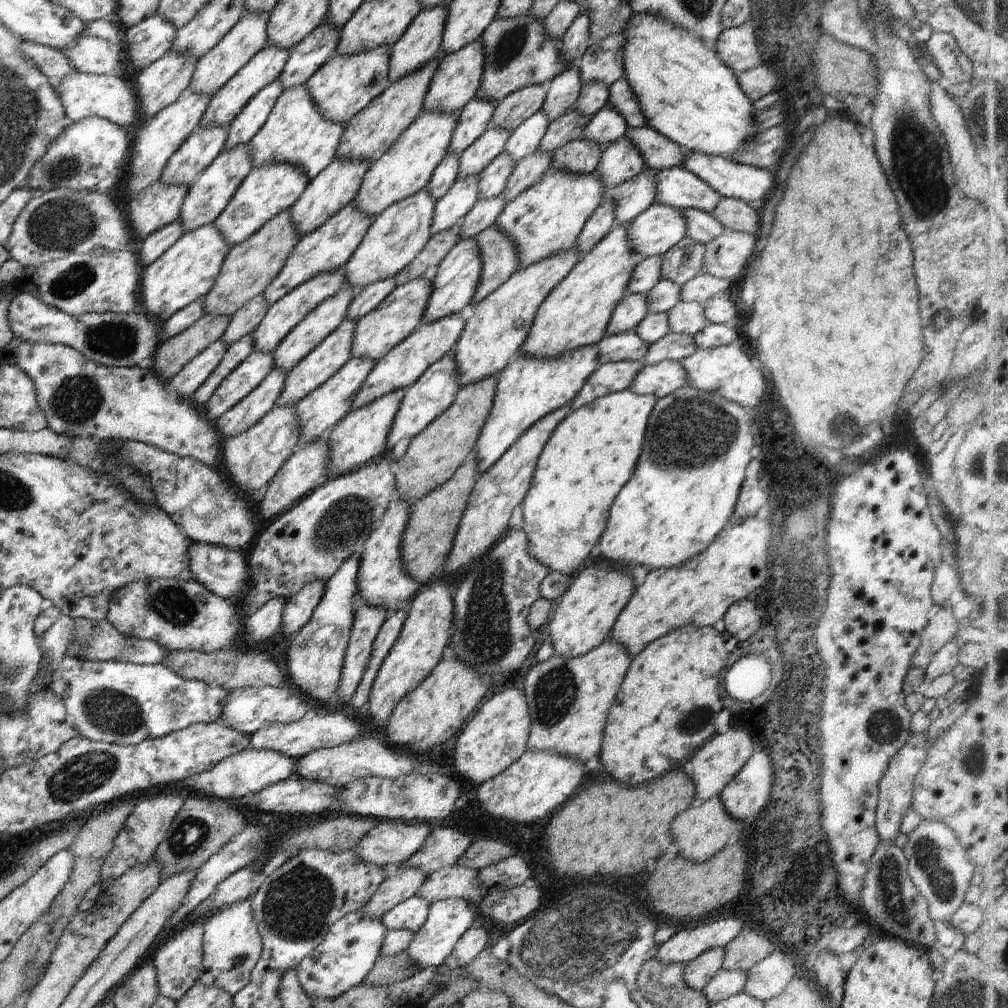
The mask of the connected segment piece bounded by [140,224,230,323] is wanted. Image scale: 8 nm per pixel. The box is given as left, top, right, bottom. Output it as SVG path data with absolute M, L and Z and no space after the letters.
M213 224L184 233L160 258L142 268L140 309L156 317L160 323L196 299L203 298L214 286L228 252L230 247Z

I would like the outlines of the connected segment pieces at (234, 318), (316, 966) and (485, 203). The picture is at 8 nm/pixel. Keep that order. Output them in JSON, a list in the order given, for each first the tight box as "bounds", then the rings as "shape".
[{"bounds":[219,296,269,348],"shape":[[[263,296],[248,301],[231,316],[230,322],[219,340],[228,348],[243,336],[252,334],[255,328],[262,322],[269,306]]]},{"bounds":[296,911,387,999],"shape":[[[360,911],[347,914],[328,929],[323,941],[296,968],[305,993],[314,999],[335,999],[363,982],[381,953],[387,928],[382,921],[364,917]]]},{"bounds":[459,194,505,240],"shape":[[[504,194],[496,198],[476,201],[476,204],[463,218],[459,234],[460,240],[476,238],[477,234],[494,225],[496,219],[502,214],[505,204]]]}]

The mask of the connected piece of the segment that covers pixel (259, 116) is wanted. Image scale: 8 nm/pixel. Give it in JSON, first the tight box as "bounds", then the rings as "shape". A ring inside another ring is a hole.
{"bounds":[224,78,284,150],"shape":[[[278,78],[265,86],[228,124],[224,150],[238,145],[248,145],[256,133],[264,126],[266,119],[271,115],[278,97],[284,90]]]}

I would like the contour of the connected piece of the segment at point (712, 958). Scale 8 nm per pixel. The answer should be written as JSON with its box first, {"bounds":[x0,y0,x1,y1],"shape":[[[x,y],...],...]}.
{"bounds":[685,948,723,991],"shape":[[[713,948],[697,956],[685,965],[685,983],[694,990],[701,991],[722,969],[723,948]]]}

